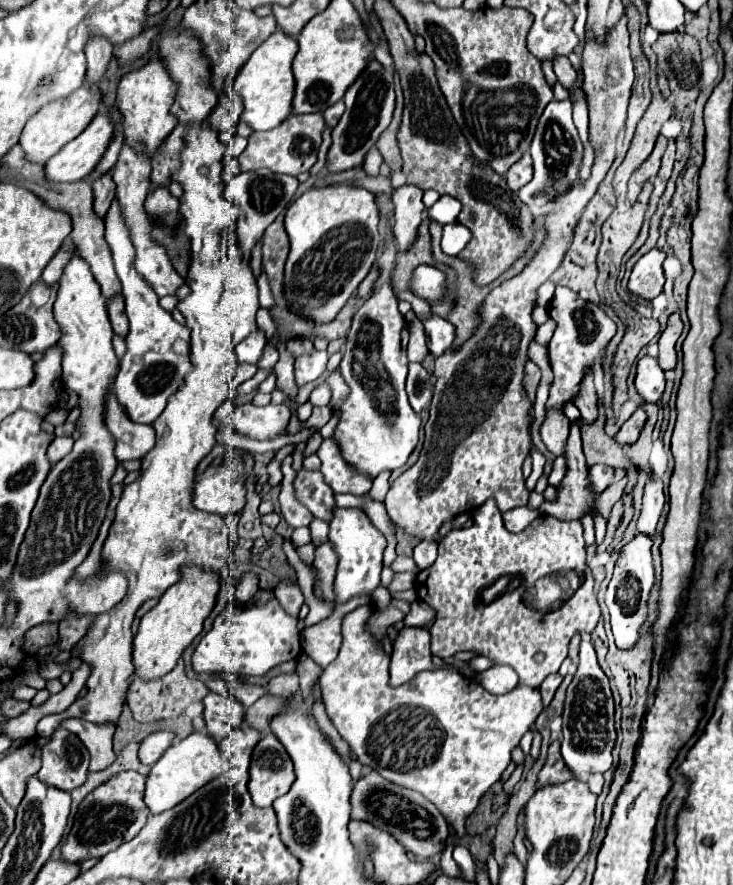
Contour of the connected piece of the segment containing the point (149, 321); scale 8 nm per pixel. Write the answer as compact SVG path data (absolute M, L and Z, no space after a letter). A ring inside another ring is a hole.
M118 200L112 202L106 214L106 242L112 248L116 274L122 282L122 292L126 300L126 312L130 320L130 332L126 336L126 354L120 360L120 372L114 382L114 392L118 404L124 408L126 416L138 424L152 424L164 410L166 400L180 388L184 376L192 370L190 364L190 330L178 324L170 312L158 304L158 296L142 280L134 268L134 248L128 236L128 228L120 214Z

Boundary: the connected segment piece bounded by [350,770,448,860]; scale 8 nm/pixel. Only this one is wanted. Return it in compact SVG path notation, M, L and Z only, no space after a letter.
M372 770L354 784L350 802L354 820L366 820L380 830L390 832L416 858L432 858L444 850L448 838L448 822L422 794L396 786Z

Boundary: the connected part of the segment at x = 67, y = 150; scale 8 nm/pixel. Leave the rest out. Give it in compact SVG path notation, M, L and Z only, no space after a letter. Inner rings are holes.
M100 112L78 138L48 158L46 176L54 182L76 182L86 178L104 158L112 138L114 122L104 112Z

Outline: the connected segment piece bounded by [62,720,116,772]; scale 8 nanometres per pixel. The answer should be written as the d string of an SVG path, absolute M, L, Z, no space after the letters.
M66 720L62 722L62 728L74 732L82 740L82 744L88 748L92 758L90 772L104 770L116 760L116 754L112 750L112 734L114 734L112 724L96 726L86 720Z

